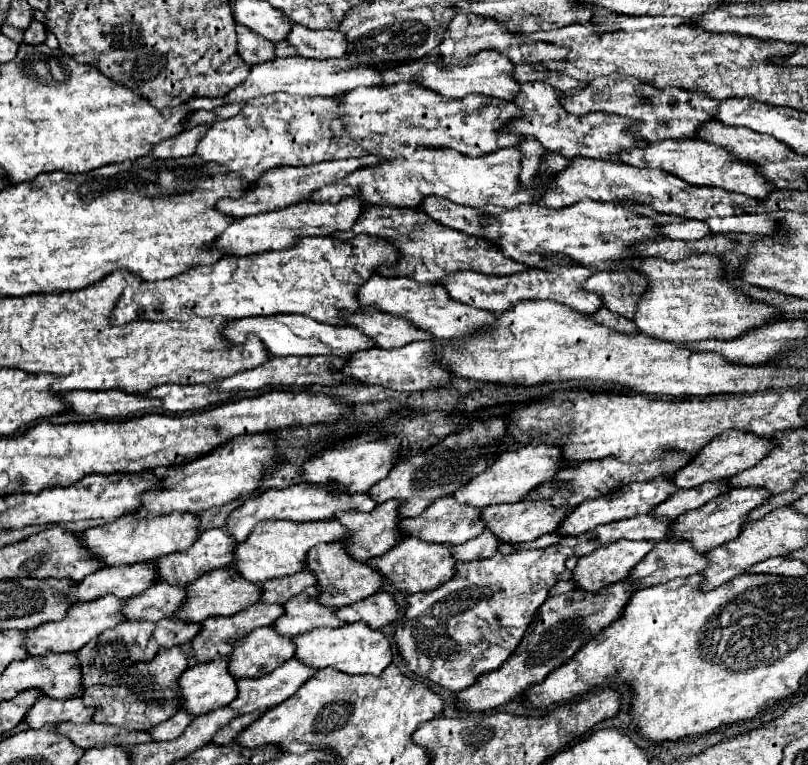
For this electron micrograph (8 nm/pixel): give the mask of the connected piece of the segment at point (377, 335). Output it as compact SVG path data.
M341 311L341 317L345 317L347 313L347 325L355 327L359 331L363 331L365 335L371 335L371 339L375 339L377 347L383 349L393 349L393 347L403 347L407 343L413 341L429 341L433 335L411 325L405 319L393 317L389 313L381 313L381 311L357 311L357 313L349 313L349 311Z

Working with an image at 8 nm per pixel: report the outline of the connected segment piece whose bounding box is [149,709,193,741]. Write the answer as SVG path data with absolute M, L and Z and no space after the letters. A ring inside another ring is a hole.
M181 709L181 711L177 711L167 723L159 723L157 727L149 729L149 733L151 733L153 739L157 739L157 741L173 741L173 739L177 739L179 735L183 735L183 731L189 727L191 719L193 719L193 715Z

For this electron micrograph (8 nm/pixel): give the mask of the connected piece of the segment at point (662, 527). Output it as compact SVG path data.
M635 515L623 521L613 521L599 525L577 537L563 537L557 545L531 551L515 551L511 555L493 555L489 559L479 559L471 563L457 563L455 579L449 579L441 587L425 593L415 593L407 597L407 609L401 619L401 627L395 631L395 641L407 663L407 667L443 687L453 691L463 691L471 687L481 675L491 673L503 665L503 661L517 649L525 631L529 629L535 611L549 597L549 591L557 583L557 573L565 571L565 561L571 555L589 555L593 549L619 541L619 539L649 539L659 541L667 537L667 531L675 525L675 519L657 519L655 515Z

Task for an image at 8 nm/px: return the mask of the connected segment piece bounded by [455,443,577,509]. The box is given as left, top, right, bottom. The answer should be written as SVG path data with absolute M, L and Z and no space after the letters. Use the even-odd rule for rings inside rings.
M525 445L521 449L501 453L501 457L487 471L483 471L465 487L455 491L455 497L459 503L467 503L481 509L495 503L515 503L521 501L529 491L545 483L545 479L553 479L561 469L569 469L571 465L577 467L577 461L565 459L563 449L559 445Z

